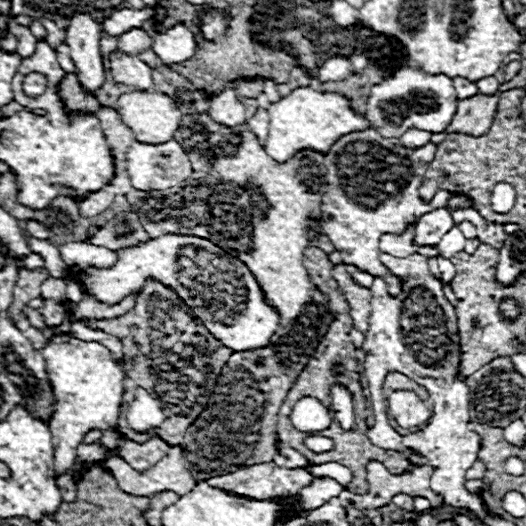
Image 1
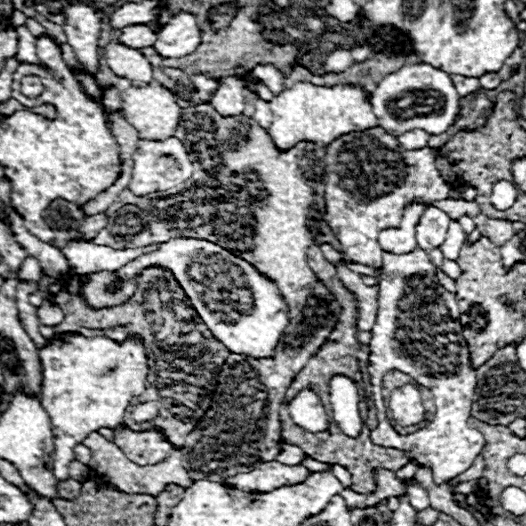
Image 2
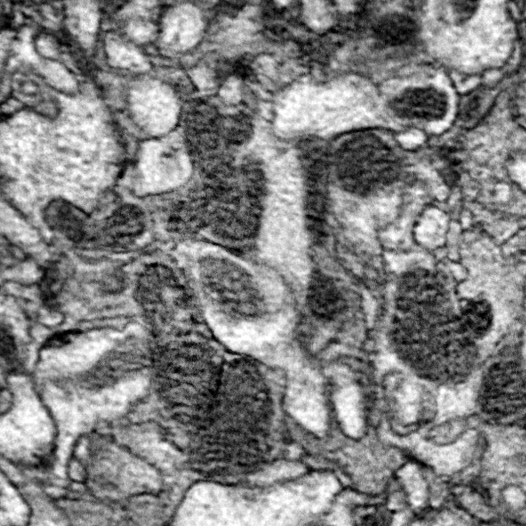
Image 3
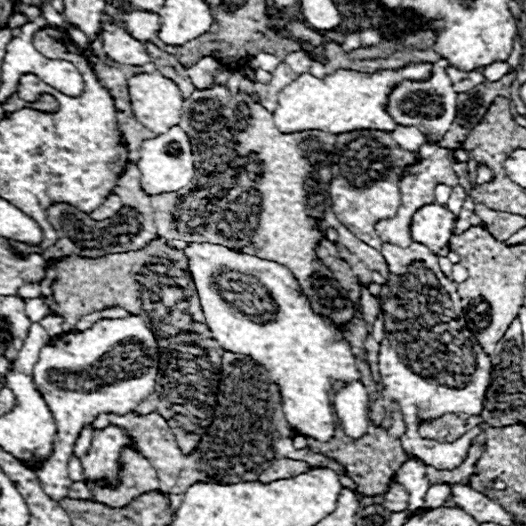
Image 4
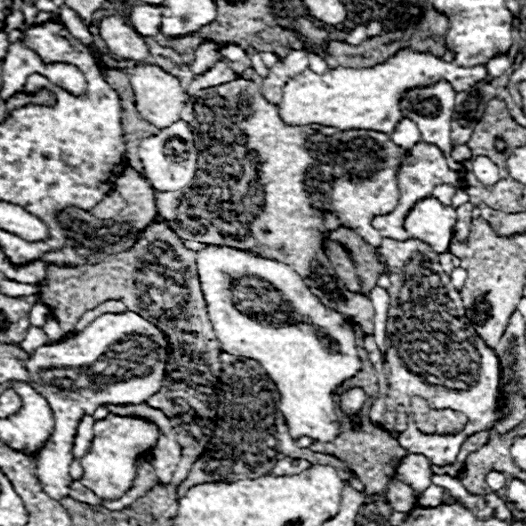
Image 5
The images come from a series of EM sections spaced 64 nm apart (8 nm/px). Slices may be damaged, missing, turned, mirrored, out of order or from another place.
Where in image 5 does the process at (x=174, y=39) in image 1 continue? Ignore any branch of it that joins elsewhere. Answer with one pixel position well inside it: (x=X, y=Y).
(x=189, y=8)

